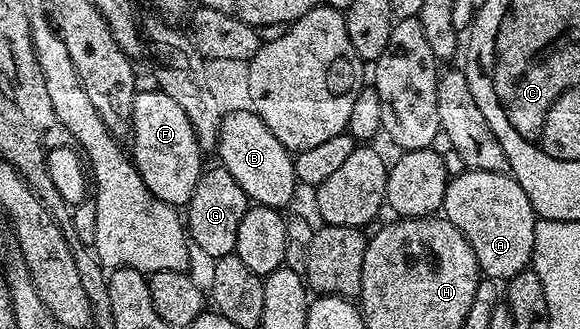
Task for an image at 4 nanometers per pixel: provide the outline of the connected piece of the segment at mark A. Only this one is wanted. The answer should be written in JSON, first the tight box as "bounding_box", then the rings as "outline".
{"bounding_box":[443,169,538,283],"outline":[[[470,169],[451,178],[446,187],[443,216],[470,243],[485,278],[506,283],[532,264],[534,231],[538,220],[526,191],[508,173],[491,173]]]}

